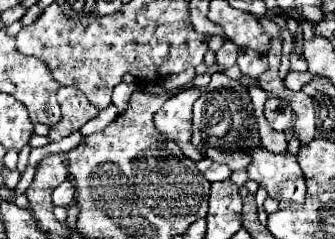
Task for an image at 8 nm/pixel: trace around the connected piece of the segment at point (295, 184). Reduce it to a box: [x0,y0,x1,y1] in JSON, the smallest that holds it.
[247,137,305,201]

